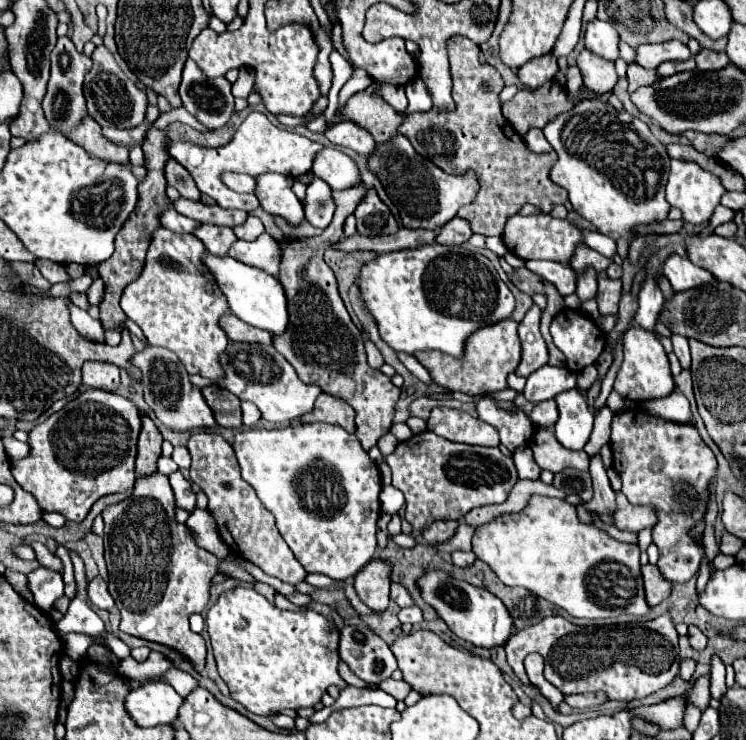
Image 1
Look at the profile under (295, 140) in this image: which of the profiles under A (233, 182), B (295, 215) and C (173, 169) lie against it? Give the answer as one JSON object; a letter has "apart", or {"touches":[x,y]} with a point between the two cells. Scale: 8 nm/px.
{"A":{"touches":[231,188]},"B":{"touches":[285,175]},"C":{"touches":[189,174]}}

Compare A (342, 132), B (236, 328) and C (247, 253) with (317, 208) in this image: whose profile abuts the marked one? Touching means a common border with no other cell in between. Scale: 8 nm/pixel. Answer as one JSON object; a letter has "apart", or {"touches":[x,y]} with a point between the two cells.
{"A":"apart","B":"apart","C":"apart"}

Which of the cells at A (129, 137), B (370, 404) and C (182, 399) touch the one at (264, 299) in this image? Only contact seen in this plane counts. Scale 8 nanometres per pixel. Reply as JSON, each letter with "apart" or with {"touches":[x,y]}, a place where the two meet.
{"A":"apart","B":{"touches":[286,305]},"C":"apart"}

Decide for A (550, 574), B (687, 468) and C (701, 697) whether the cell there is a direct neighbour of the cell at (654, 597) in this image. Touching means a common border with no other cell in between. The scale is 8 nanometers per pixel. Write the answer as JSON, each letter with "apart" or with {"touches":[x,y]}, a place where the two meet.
{"A":{"touches":[643,588]},"B":{"touches":[662,576]},"C":"apart"}

